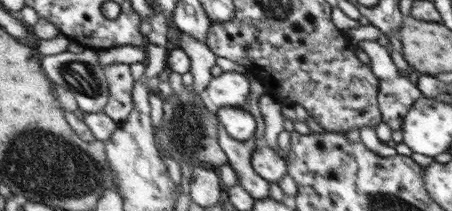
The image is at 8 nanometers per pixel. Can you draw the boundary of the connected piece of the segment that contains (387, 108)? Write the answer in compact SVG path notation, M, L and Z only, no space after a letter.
M361 41L358 46L370 57L369 66L379 80L377 102L382 121L392 131L400 130L405 114L423 95L408 77L400 74L384 46L377 41Z

